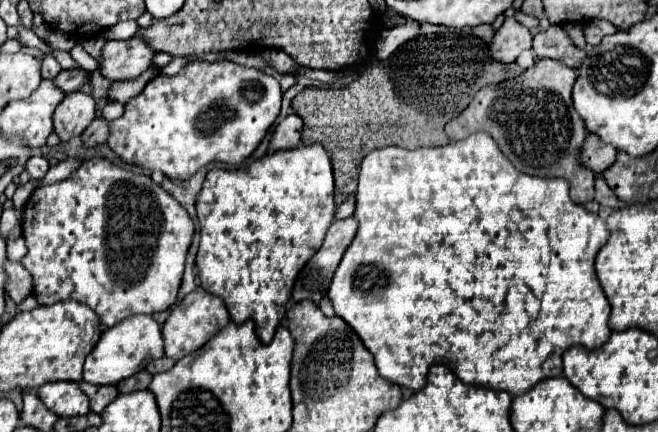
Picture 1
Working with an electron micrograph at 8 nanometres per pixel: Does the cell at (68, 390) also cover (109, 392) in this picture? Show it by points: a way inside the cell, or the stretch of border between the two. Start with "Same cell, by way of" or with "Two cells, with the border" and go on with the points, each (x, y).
Two cells, with the border (81, 382), (82, 391), (85, 391), (88, 394), (88, 397), (90, 398), (91, 411)

